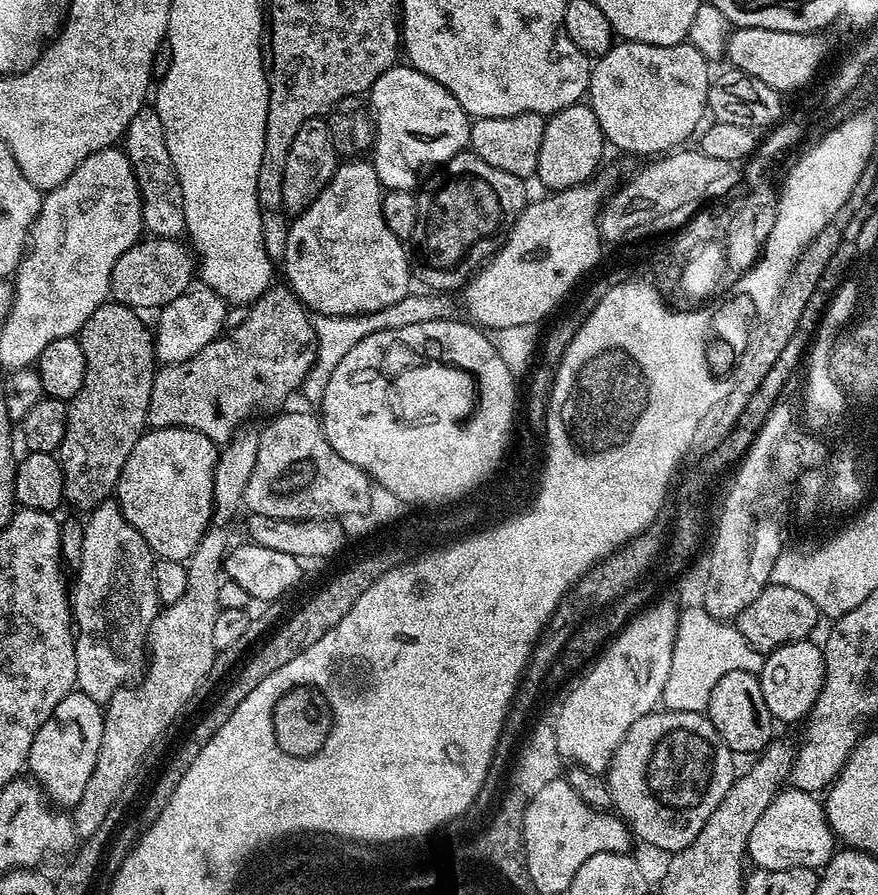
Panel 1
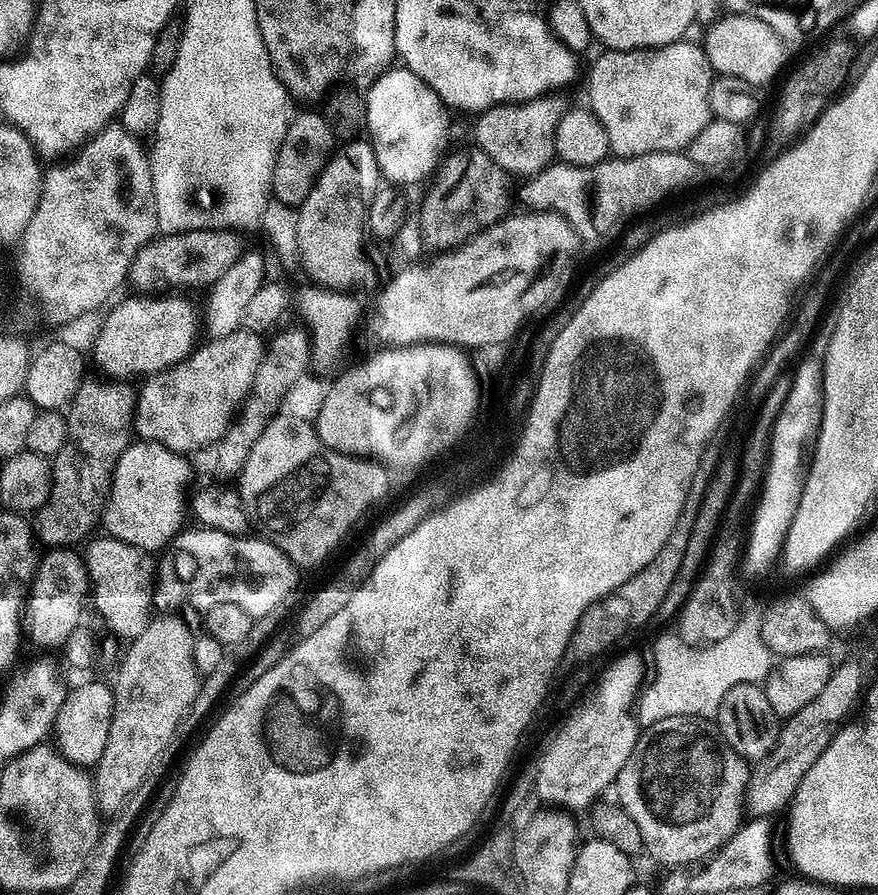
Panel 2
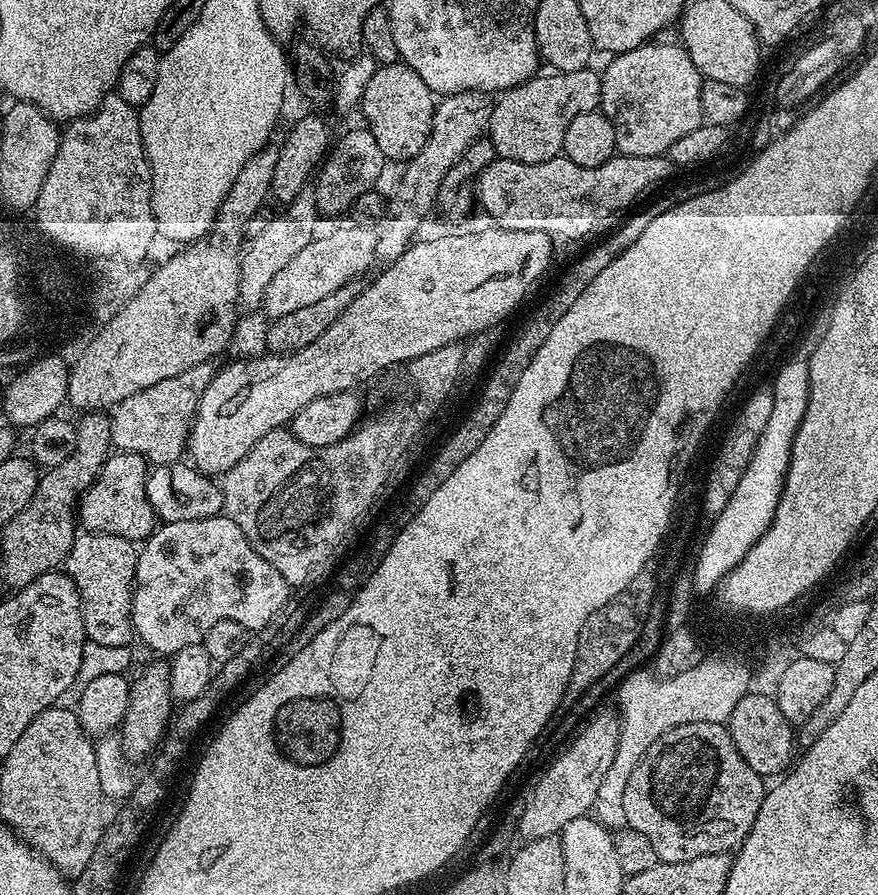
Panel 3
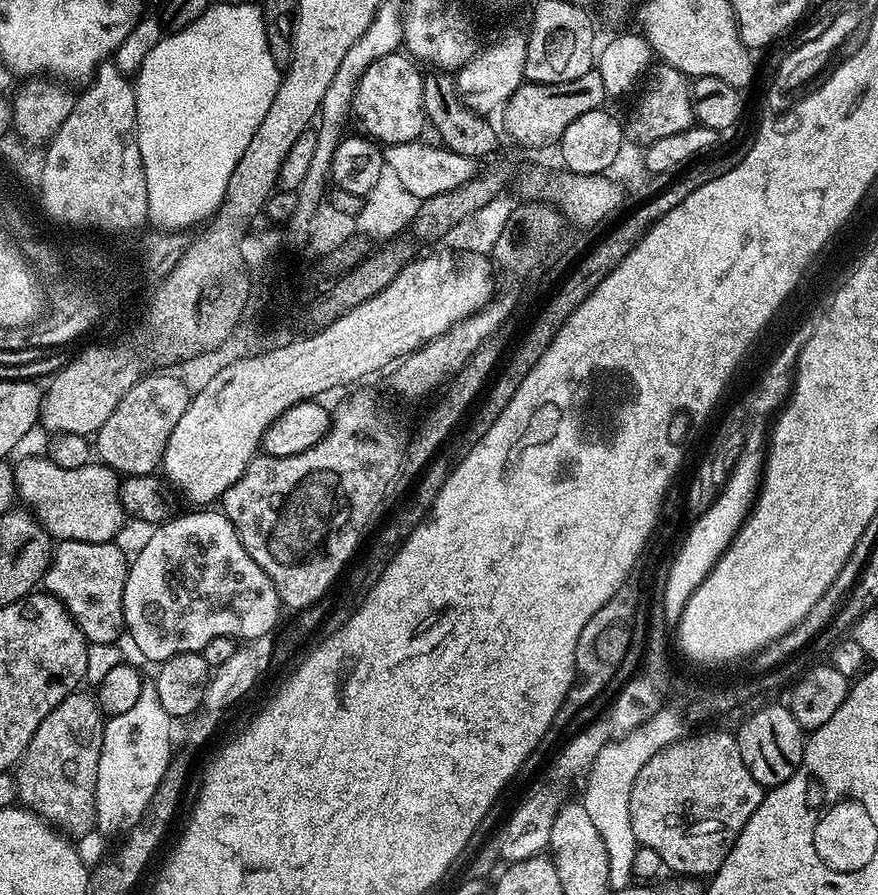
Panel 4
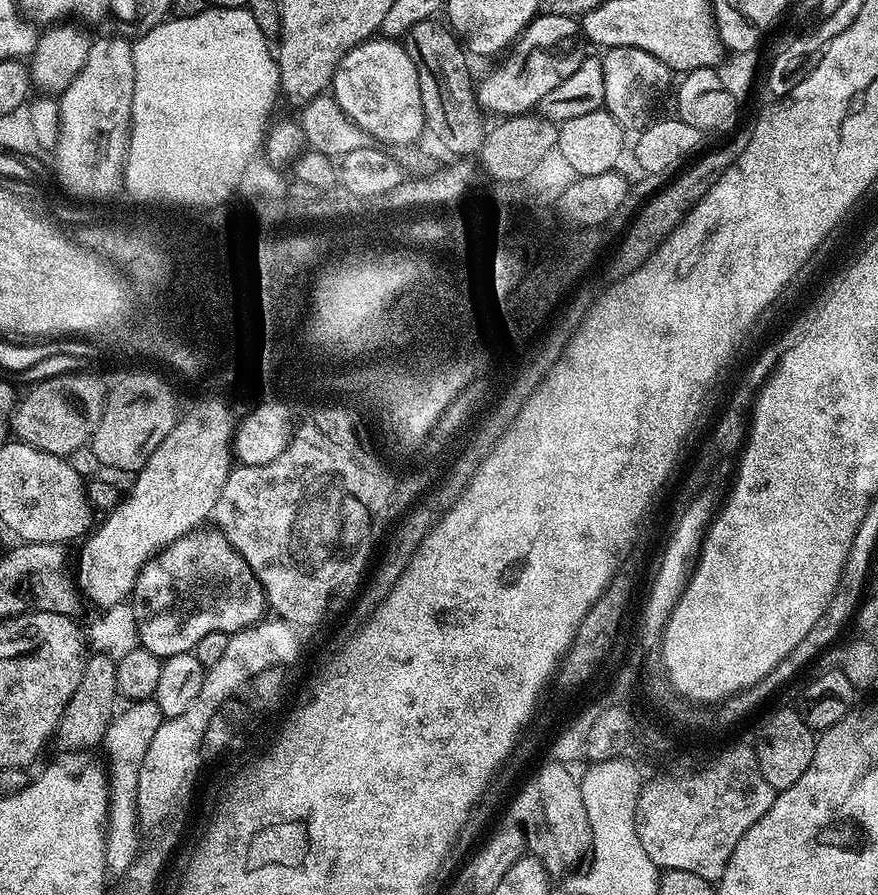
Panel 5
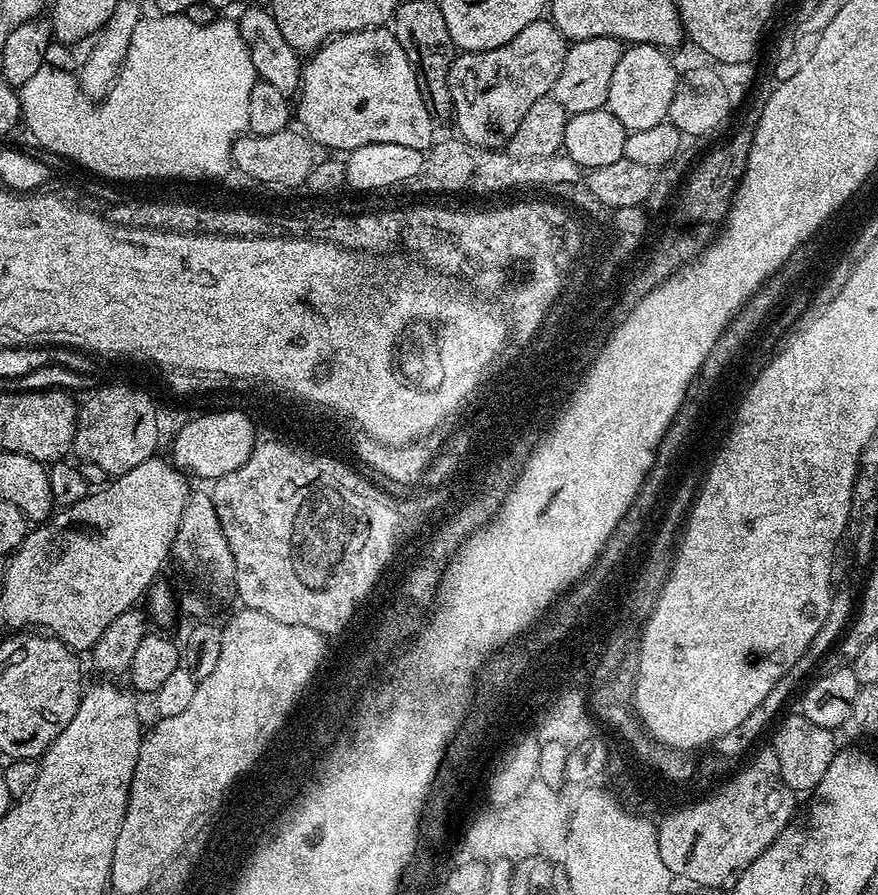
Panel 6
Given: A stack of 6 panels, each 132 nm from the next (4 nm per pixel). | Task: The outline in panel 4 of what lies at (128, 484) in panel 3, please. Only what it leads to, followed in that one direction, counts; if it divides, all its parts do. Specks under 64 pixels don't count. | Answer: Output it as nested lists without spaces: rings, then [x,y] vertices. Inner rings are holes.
[[[47,455],[24,456],[15,461],[16,495],[29,513],[53,541],[77,540],[107,544],[117,539],[120,527],[126,522],[120,505],[117,473],[106,464],[89,462],[78,470],[66,470]]]

